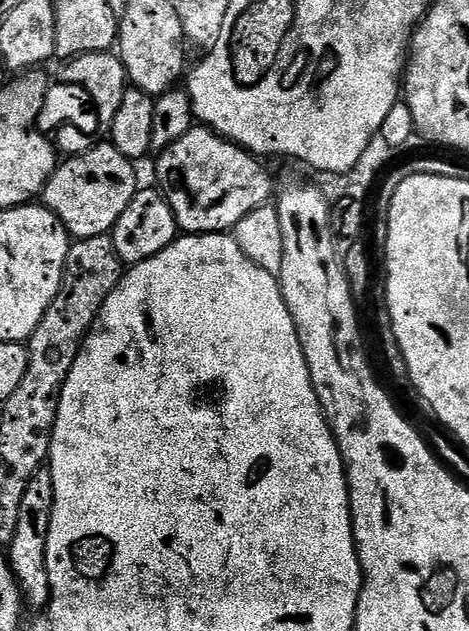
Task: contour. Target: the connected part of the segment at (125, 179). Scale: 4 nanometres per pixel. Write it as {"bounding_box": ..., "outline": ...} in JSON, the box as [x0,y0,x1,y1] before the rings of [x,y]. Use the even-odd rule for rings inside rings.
{"bounding_box":[40,141,140,240],"outline":[[[103,141],[99,147],[98,144],[91,146],[90,150],[82,155],[63,158],[51,173],[50,180],[47,181],[40,196],[41,202],[65,225],[75,240],[97,235],[110,235],[116,221],[120,221],[120,213],[124,213],[124,209],[128,209],[132,197],[140,189],[134,167],[135,164],[128,157],[124,157],[124,153],[117,151],[113,143]]]}

